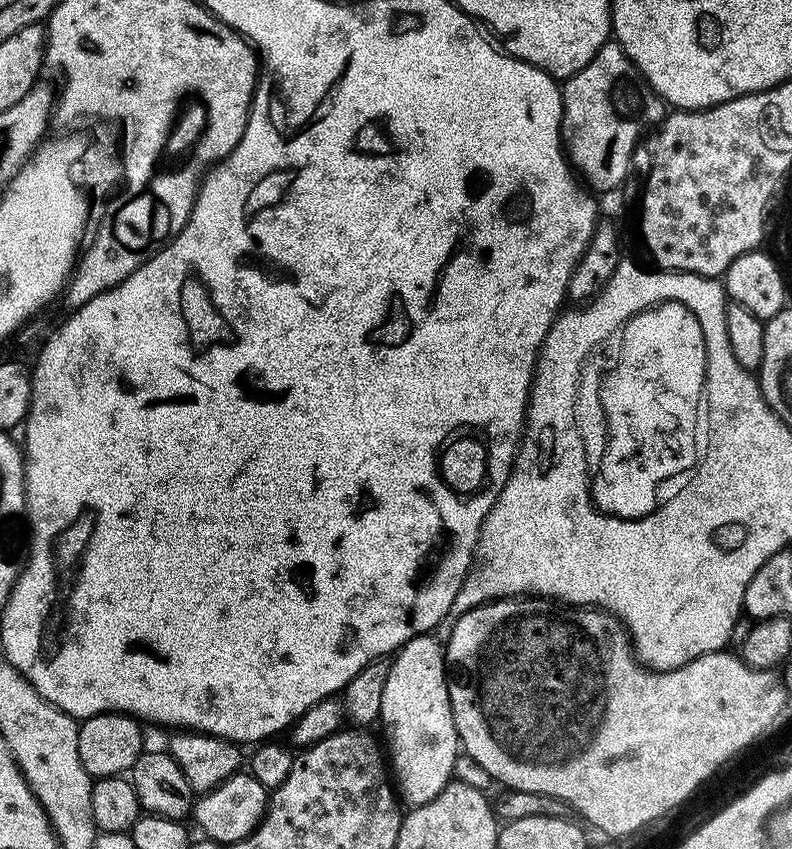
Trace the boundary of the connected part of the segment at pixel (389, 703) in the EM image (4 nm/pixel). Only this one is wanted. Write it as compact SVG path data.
M432 634L415 636L403 645L391 661L390 675L382 692L379 723L384 728L383 739L392 778L401 801L411 807L428 804L445 788L453 777L456 758L460 756L457 727L449 706L446 650L434 637Z

